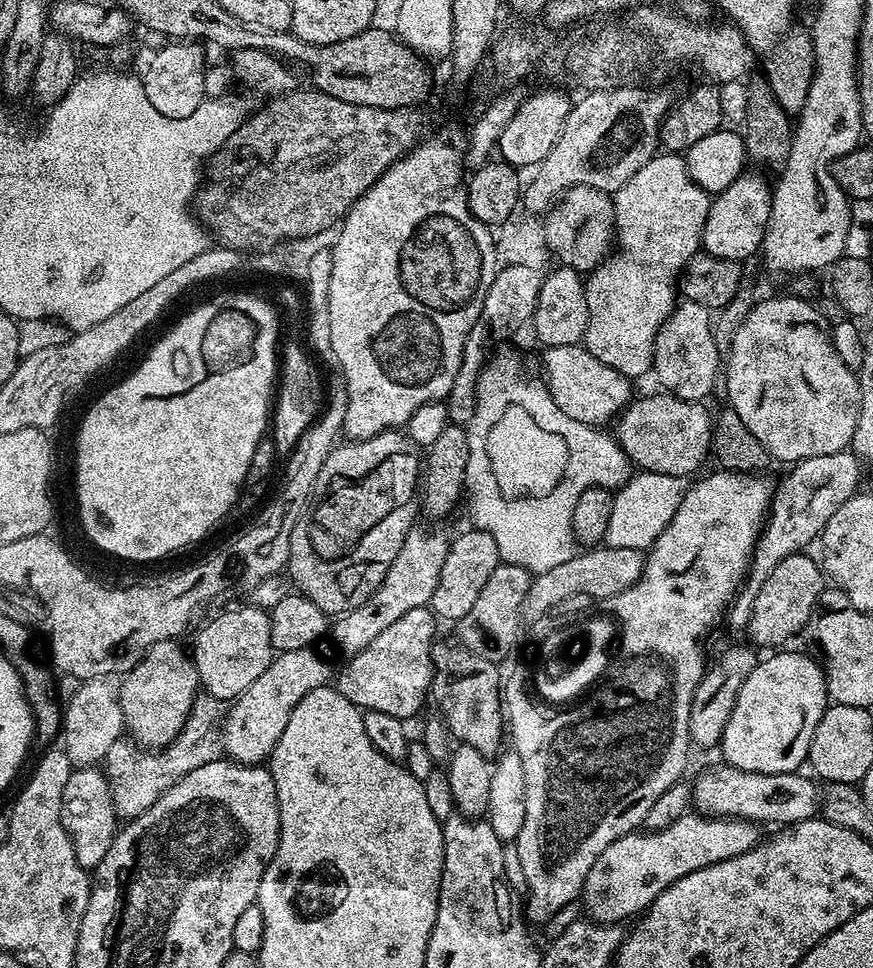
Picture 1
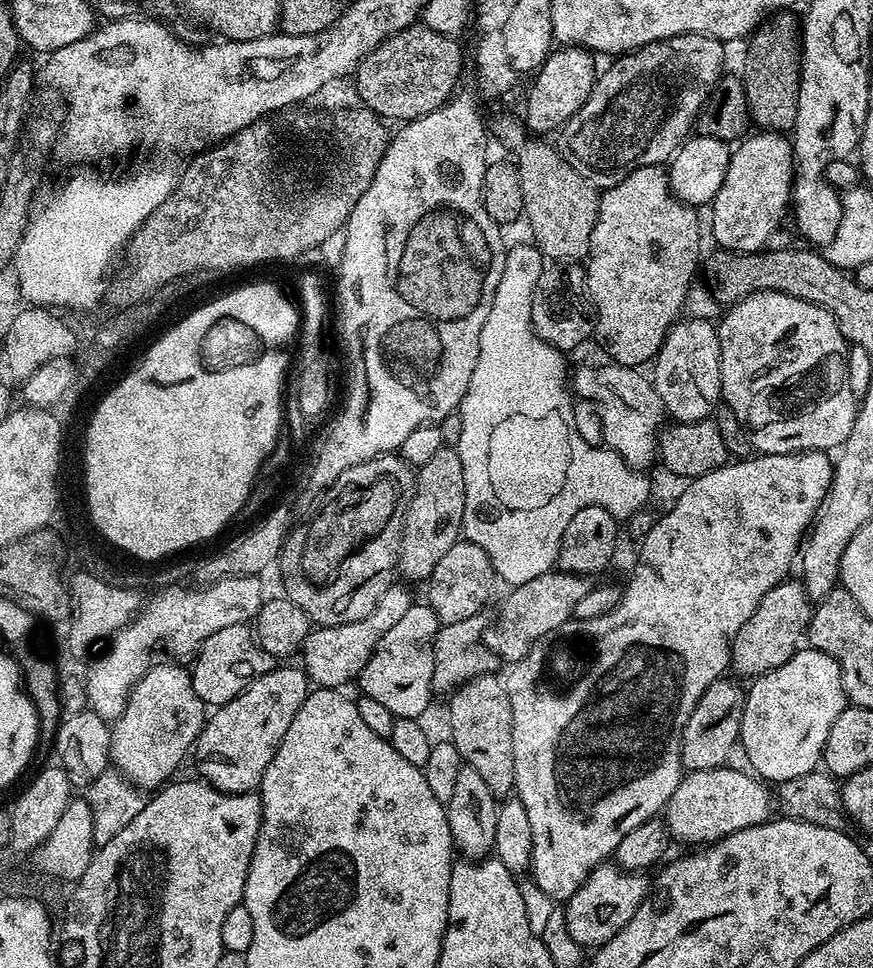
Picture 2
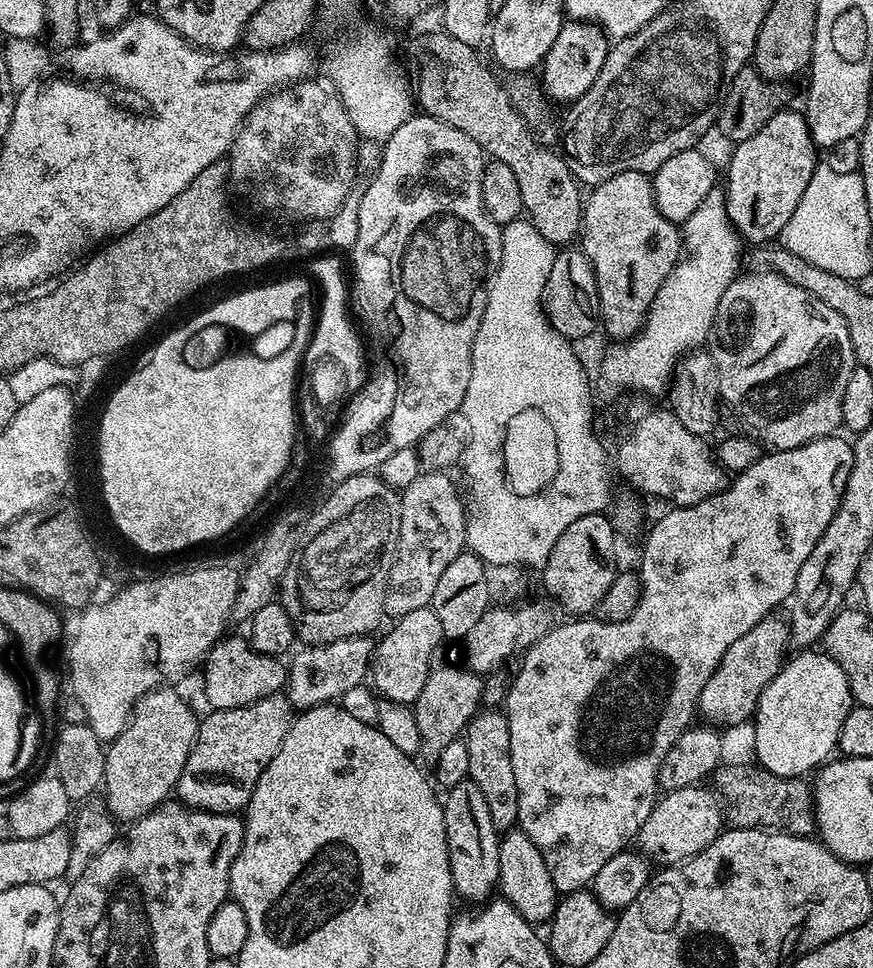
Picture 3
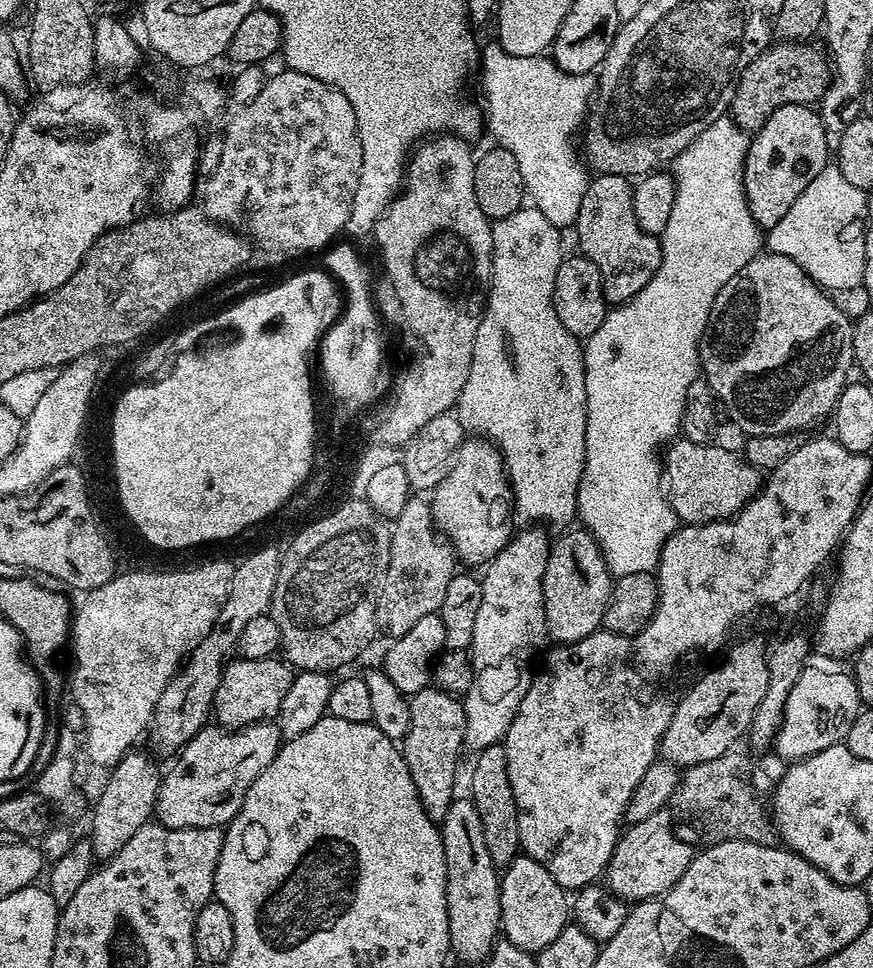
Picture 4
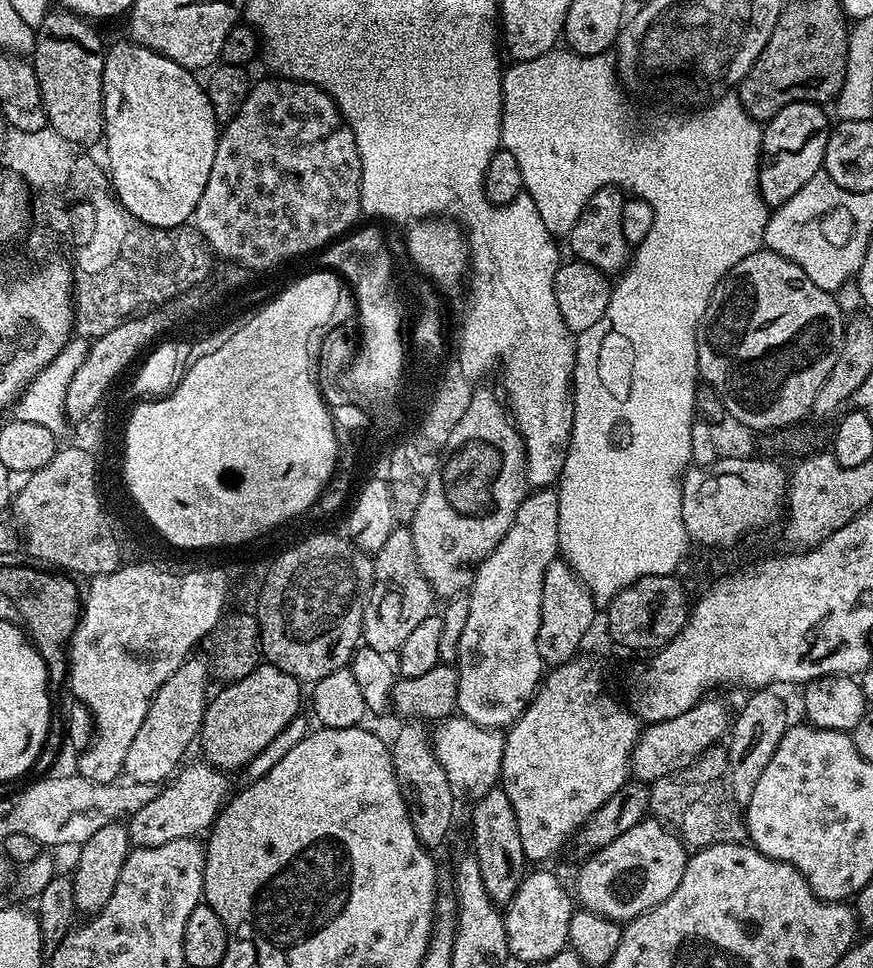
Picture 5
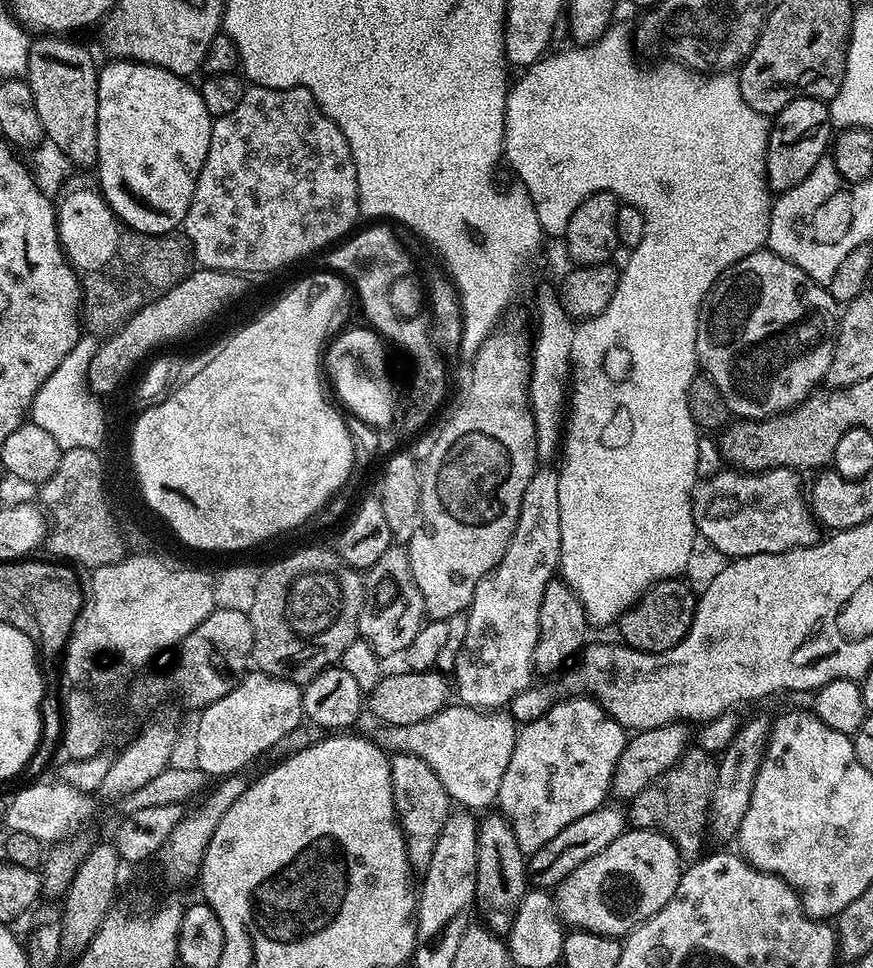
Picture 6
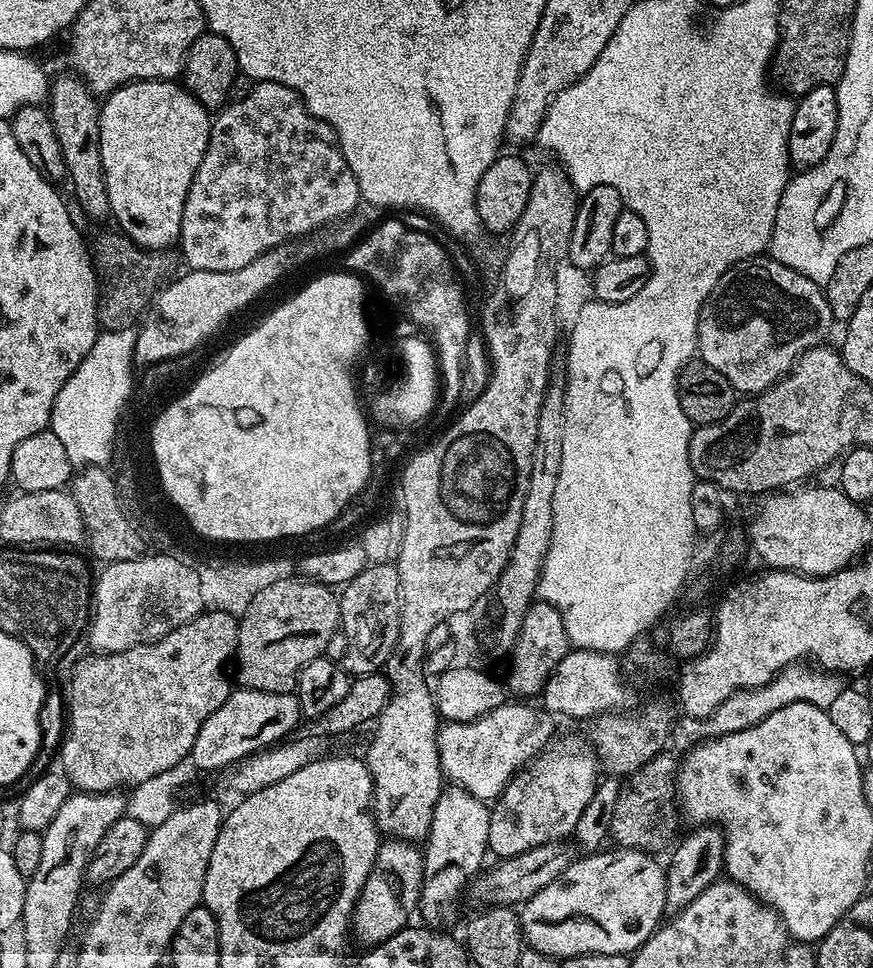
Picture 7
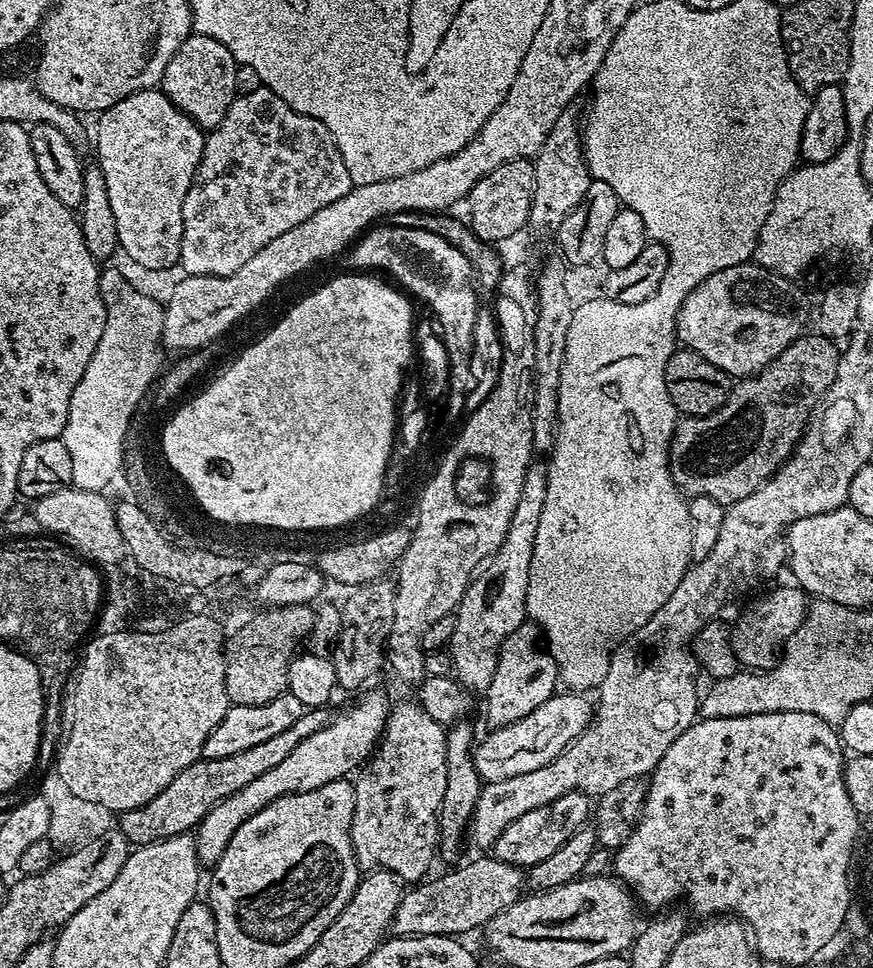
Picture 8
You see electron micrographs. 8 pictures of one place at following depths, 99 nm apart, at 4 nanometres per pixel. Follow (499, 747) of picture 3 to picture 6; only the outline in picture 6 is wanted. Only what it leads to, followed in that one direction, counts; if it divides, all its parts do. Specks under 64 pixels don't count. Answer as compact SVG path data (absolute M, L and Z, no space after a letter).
M498 814L488 816L479 821L476 833L478 834L478 862L476 863L476 899L475 911L480 911L484 919L483 927L492 934L507 934L512 928L516 912L520 909L520 902L526 891L526 856L521 852L514 834L507 821Z

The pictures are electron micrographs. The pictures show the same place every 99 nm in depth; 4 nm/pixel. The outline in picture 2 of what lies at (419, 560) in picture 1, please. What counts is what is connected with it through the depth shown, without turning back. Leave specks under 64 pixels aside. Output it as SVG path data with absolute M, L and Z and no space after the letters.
M393 582L386 590L386 594L378 598L378 606L374 611L358 622L346 622L329 628L316 626L309 631L302 649L302 657L304 656L302 667L313 685L343 689L348 686L344 684L350 683L351 680L353 683L359 677L366 662L370 662L378 642L382 642L382 634L386 634L386 630L391 630L414 603L414 596L411 596L403 586L405 587L403 583Z

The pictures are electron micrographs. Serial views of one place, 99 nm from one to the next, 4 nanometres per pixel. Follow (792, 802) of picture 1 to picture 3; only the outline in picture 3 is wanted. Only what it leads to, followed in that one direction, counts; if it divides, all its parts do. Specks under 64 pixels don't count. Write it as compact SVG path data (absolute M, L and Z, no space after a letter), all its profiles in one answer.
M697 786L663 793L652 807L650 818L642 826L638 837L639 851L656 866L682 864L691 856L697 856L710 842L720 837L726 824L726 812L722 800L711 787Z

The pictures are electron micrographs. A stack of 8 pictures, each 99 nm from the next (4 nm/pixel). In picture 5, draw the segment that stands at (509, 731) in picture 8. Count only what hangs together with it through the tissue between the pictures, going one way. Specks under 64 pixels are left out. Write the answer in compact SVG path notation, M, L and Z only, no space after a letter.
M461 716L447 717L435 728L437 730L432 734L432 746L450 783L453 799L458 802L481 800L499 781L504 736L495 729L480 728Z

